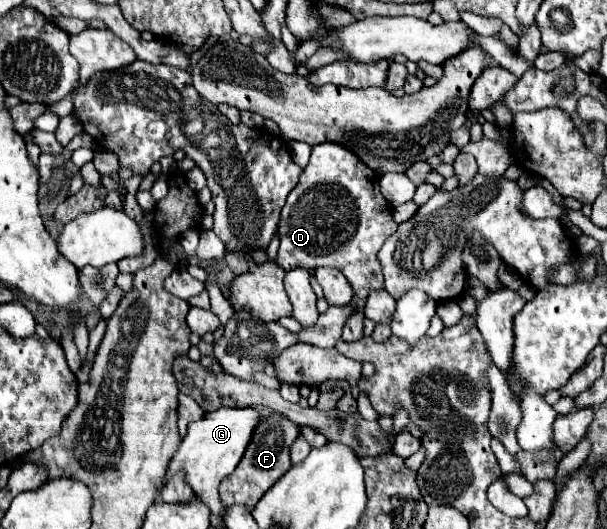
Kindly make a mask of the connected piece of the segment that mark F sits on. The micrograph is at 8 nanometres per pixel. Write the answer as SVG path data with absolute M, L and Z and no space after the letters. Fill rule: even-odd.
M278 412L262 418L262 422L258 424L258 428L256 428L256 432L254 432L254 436L246 448L244 458L240 460L236 470L226 480L222 480L222 484L220 484L222 502L226 506L246 504L248 510L252 510L256 506L256 502L264 496L264 492L268 488L272 488L276 484L276 480L280 480L284 476L284 472L292 466L288 452L290 452L292 442L298 438L298 434L300 434L298 424L290 422L288 418L284 418Z

